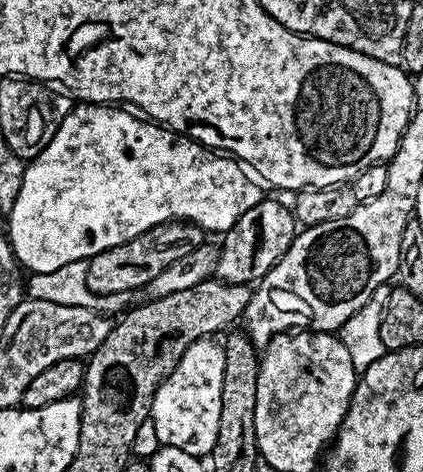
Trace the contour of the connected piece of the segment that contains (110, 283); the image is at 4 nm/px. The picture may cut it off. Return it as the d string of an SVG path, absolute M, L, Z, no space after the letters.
M168 221L162 225L143 231L143 235L135 235L127 243L119 243L119 247L111 247L107 251L99 251L99 255L89 258L87 265L87 285L91 291L99 295L110 295L117 291L144 290L145 286L159 275L159 271L171 267L175 259L195 251L195 247L206 244L206 230L189 221Z

